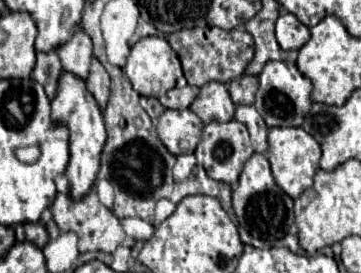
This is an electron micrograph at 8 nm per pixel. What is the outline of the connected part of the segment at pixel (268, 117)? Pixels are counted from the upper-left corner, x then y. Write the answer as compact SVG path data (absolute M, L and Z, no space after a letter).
M268 61L258 75L260 87L256 93L256 111L264 117L268 127L300 127L306 113L312 107L310 93L312 93L312 83L306 75L302 75L296 67L296 63L290 61Z

